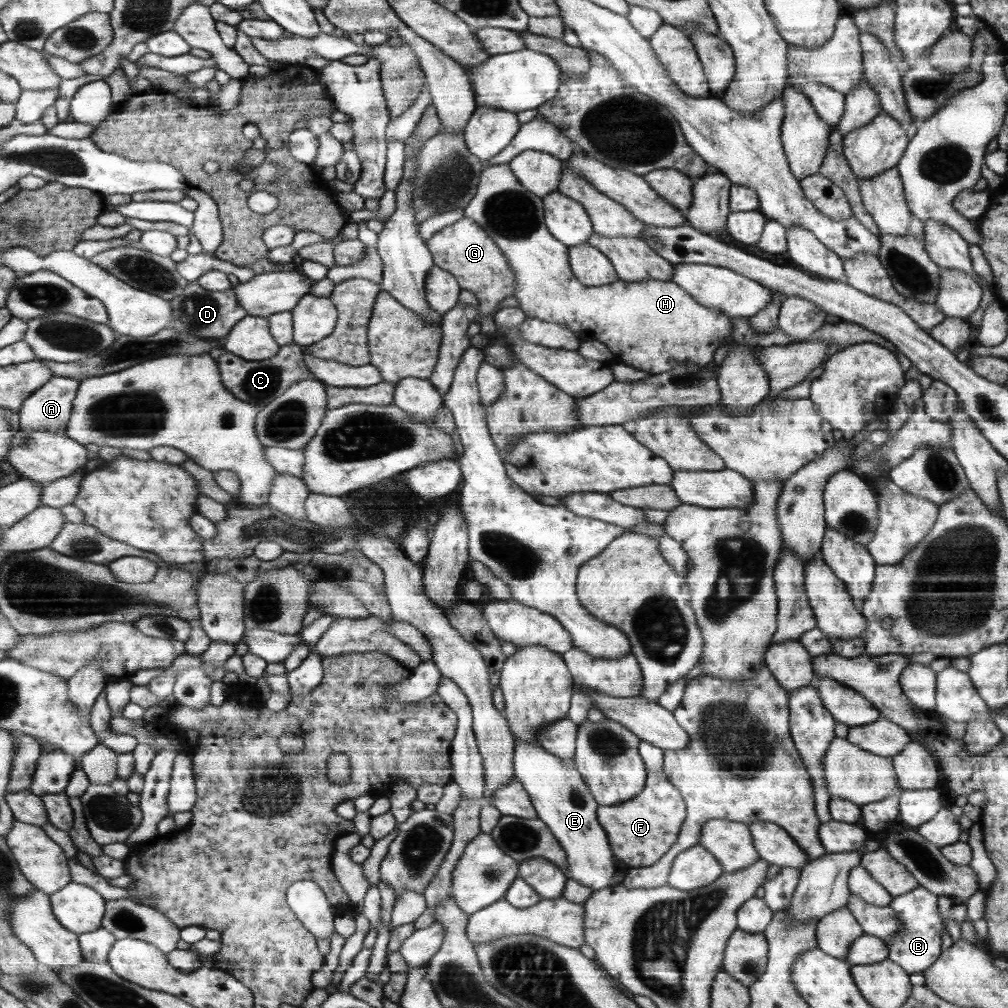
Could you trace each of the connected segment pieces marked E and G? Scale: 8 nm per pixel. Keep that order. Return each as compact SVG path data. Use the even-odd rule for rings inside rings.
M516 742L513 757L513 774L529 795L538 819L549 826L568 853L566 876L576 880L592 891L623 884L630 866L614 856L609 835L597 820L596 799L576 769L576 760L566 761L546 751L540 744Z
M465 216L435 233L427 241L429 251L433 253L434 265L445 269L453 274L460 283L460 288L472 292L478 300L478 323L482 326L481 334L490 337L490 340L497 334L497 326L494 316L498 312L498 305L506 298L514 296L514 272L510 264L506 262L506 256L499 248L496 241L477 223L477 221Z

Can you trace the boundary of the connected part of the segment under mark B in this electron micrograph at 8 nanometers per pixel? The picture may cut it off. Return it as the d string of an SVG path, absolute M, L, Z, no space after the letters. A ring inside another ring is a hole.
M918 886L912 892L906 892L906 895L894 898L893 902L889 904L889 907L898 915L901 927L886 941L889 950L888 959L901 965L910 974L928 970L941 955L940 947L945 923L938 911L938 898L928 889Z

